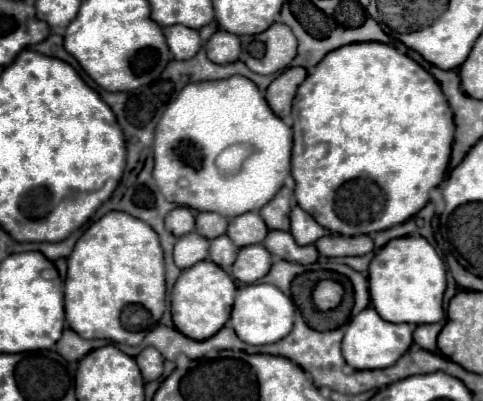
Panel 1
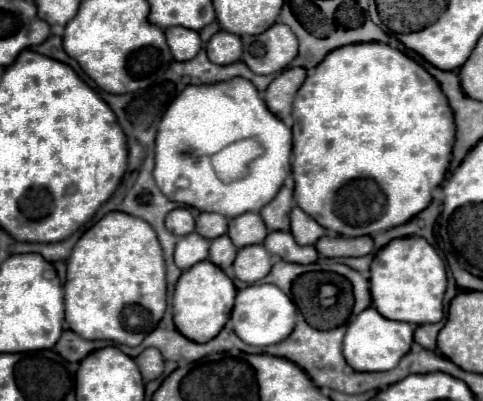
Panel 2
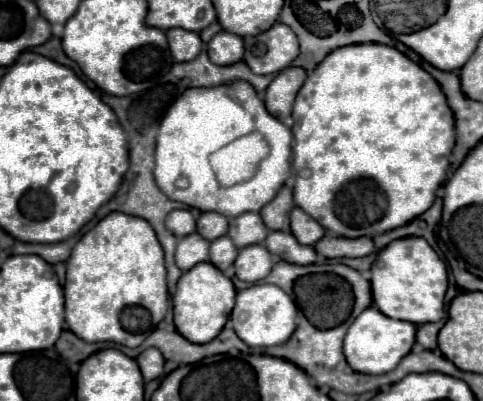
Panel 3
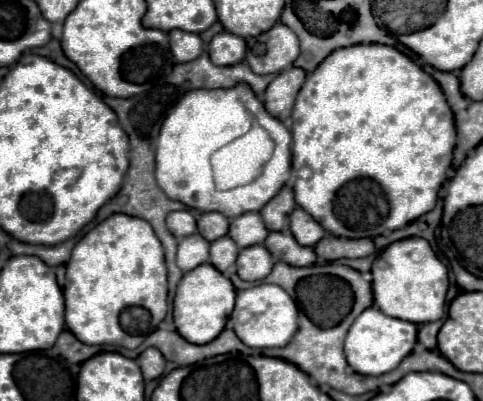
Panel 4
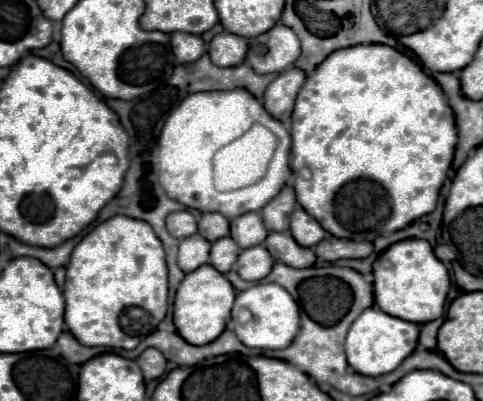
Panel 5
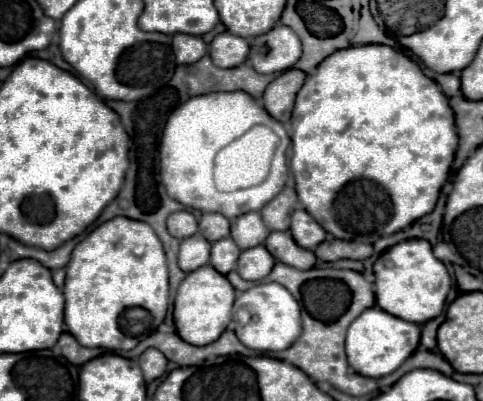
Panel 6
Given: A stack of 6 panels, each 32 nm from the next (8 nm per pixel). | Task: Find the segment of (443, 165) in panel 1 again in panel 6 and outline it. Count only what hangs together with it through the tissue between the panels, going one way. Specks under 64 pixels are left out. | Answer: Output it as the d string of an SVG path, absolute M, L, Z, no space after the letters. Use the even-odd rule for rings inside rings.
M366 44L361 46L352 46L334 52L324 60L316 72L306 78L304 86L300 88L296 96L296 106L292 114L292 158L290 158L290 170L296 180L296 194L304 210L332 236L342 238L342 240L356 240L356 242L374 242L380 236L394 234L408 224L416 222L424 214L430 214L436 206L438 194L441 188L448 180L448 170L454 160L454 152L458 146L458 134L454 126L454 112L448 104L448 98L440 90L440 86L428 78L422 68L412 62L408 56L405 56L399 50L382 44Z

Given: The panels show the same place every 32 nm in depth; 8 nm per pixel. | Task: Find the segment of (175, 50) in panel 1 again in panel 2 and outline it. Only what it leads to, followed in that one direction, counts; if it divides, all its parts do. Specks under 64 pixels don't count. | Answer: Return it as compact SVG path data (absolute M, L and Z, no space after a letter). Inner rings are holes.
M166 28L164 30L174 60L192 60L200 50L200 36L188 28Z

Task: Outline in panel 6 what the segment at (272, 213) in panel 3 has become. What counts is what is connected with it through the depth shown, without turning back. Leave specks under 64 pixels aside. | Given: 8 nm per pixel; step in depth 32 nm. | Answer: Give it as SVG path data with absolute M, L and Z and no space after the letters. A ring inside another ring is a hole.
M284 188L274 200L270 200L262 210L262 220L266 224L266 228L272 230L288 230L290 228L290 214L296 208L298 200L296 200L296 192L294 188Z

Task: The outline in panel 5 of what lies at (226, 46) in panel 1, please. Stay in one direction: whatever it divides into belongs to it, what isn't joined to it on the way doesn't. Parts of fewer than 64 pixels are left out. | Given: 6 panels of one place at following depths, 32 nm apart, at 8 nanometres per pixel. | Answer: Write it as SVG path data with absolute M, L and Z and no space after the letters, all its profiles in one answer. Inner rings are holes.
M220 32L212 38L208 54L216 66L236 66L244 62L248 52L248 42L242 36Z

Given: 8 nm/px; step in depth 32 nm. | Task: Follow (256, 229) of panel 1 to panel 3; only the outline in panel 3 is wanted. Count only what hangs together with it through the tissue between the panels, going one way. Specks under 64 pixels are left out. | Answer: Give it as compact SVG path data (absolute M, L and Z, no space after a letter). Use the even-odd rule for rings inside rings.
M246 212L236 218L230 218L228 236L236 244L236 248L244 248L250 244L262 244L268 236L268 228L256 212Z

